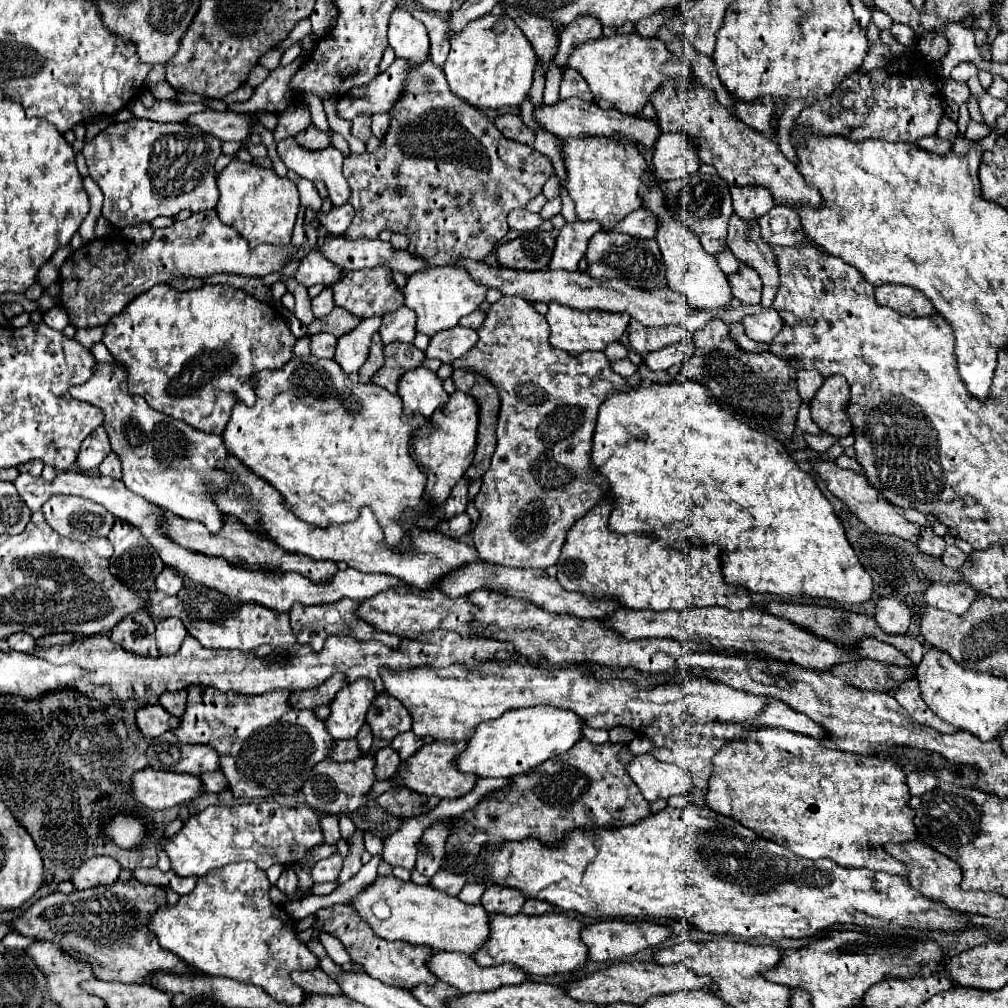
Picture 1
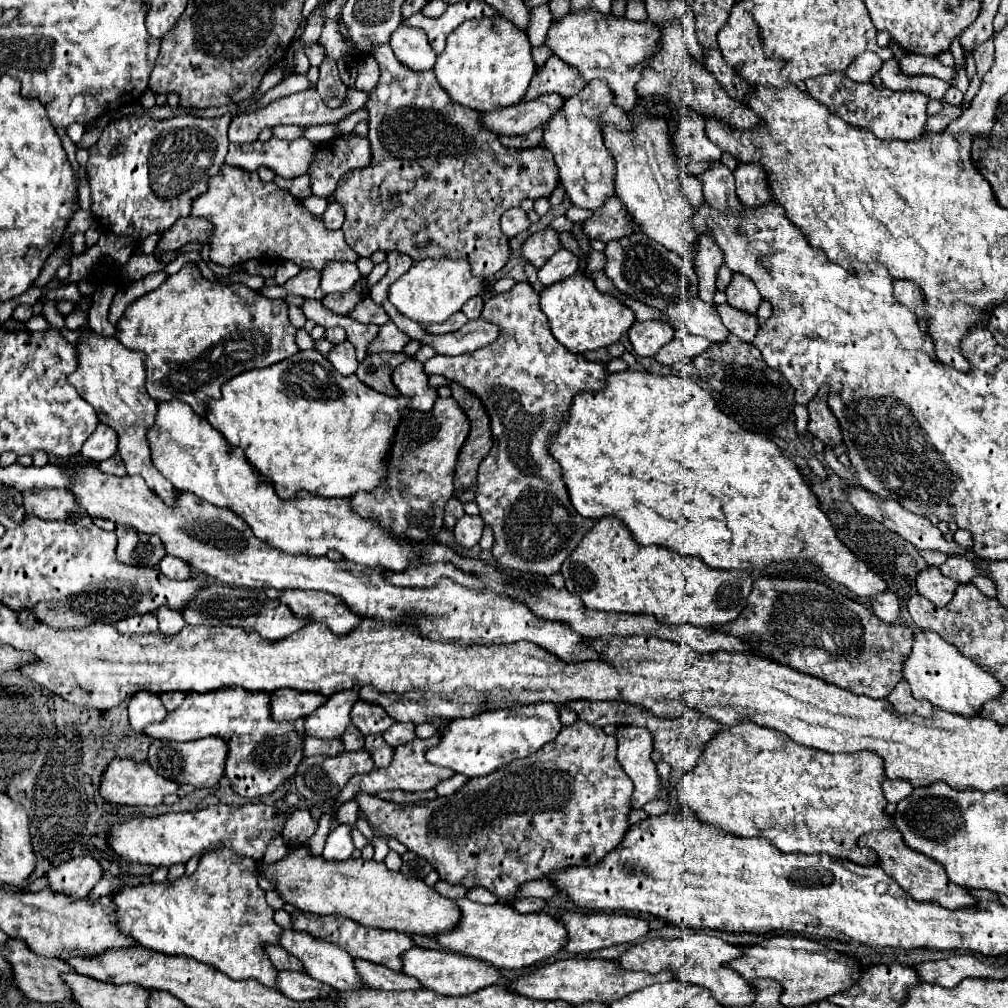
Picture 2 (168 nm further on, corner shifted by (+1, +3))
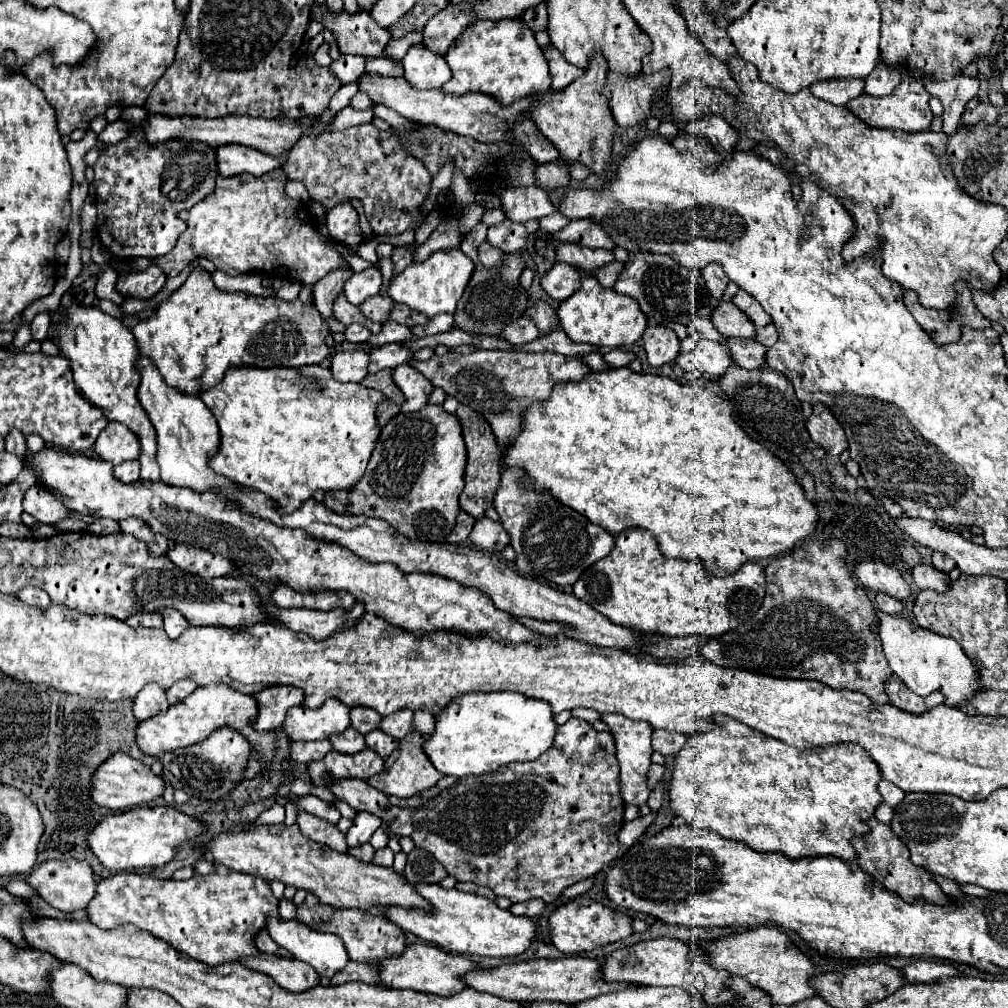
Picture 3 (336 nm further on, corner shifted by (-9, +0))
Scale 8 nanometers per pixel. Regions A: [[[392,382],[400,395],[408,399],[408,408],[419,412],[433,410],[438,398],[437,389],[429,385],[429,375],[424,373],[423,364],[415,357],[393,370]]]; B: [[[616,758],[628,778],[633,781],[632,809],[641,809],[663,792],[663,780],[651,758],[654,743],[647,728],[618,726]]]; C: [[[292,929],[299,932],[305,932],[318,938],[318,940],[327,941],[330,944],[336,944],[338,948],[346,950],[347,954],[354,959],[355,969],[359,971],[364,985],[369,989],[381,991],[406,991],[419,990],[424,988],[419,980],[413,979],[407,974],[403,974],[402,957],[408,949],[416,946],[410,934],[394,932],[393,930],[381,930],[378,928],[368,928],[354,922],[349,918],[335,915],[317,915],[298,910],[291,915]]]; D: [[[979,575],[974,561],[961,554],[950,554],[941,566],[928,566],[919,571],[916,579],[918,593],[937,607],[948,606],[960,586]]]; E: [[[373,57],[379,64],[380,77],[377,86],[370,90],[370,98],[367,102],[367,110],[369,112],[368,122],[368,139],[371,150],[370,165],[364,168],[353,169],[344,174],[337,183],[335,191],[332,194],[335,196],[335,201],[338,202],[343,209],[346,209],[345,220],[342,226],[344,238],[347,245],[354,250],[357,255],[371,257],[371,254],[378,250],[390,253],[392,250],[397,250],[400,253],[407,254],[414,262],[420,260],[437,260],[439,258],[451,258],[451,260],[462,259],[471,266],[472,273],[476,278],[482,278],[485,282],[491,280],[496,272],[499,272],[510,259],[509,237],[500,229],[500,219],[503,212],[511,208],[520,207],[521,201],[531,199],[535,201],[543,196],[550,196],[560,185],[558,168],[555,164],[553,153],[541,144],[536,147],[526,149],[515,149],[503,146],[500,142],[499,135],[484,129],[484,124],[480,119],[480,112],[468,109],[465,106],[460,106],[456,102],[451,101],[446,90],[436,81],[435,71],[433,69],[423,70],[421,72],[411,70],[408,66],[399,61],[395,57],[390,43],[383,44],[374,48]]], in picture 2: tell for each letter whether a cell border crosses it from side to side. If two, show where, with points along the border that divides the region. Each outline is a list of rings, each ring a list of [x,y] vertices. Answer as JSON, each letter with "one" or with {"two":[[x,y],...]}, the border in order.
{"A":"one","B":"one","C":{"two":[[354,959],[366,959],[386,965],[395,971],[401,971]]},"D":{"two":[[938,567],[945,575],[953,577],[959,583]]},"E":"one"}

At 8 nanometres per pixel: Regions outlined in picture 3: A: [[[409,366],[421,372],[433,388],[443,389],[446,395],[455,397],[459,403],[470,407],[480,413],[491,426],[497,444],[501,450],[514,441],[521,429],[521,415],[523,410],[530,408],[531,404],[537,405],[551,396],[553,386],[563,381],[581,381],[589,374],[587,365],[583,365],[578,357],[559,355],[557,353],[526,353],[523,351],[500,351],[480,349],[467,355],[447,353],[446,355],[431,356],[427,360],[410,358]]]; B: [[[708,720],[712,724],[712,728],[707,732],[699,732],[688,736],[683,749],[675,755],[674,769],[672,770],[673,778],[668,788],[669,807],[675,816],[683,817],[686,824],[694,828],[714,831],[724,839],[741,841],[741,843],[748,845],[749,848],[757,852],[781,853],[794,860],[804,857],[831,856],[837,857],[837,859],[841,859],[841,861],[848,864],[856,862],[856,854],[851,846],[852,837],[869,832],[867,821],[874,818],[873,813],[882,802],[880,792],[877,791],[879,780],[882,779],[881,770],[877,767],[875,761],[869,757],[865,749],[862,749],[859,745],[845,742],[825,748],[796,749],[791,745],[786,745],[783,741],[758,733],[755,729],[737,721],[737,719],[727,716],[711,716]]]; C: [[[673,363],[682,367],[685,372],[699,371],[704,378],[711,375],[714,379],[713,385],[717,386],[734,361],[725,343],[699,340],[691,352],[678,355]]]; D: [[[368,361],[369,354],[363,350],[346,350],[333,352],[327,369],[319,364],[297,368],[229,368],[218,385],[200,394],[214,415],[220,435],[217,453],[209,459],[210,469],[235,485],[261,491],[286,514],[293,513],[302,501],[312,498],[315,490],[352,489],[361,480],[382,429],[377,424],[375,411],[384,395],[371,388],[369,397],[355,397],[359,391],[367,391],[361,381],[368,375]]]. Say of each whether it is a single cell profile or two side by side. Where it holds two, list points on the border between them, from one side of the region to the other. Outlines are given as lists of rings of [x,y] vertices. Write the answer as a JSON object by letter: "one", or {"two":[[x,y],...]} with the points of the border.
{"A":"one","B":"one","C":"one","D":{"two":[[328,368],[332,375],[341,382],[360,382]]}}

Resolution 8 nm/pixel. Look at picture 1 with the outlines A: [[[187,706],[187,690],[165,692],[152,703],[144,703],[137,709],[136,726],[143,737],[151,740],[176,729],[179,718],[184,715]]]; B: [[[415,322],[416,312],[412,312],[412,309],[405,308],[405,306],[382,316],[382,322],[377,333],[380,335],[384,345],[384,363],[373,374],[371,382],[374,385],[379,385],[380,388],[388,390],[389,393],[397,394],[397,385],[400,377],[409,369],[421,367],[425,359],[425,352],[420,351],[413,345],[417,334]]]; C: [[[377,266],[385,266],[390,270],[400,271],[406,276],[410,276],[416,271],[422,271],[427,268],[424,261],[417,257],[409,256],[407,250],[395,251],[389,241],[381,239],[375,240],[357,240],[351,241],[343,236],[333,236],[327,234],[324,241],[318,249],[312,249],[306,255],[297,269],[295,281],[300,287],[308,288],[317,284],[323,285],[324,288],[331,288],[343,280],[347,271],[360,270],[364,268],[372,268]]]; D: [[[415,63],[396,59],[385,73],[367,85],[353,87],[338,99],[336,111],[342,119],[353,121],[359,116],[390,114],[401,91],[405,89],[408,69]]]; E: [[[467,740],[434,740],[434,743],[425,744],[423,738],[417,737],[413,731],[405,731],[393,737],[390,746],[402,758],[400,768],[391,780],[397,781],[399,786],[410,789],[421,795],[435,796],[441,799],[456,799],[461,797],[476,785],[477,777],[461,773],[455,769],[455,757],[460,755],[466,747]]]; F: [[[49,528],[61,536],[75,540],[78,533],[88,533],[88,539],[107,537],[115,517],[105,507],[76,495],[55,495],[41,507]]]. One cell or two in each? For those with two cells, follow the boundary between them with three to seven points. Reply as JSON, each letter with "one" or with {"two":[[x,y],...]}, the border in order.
{"A":{"two":[[156,701],[167,710],[178,718]]},"B":{"two":[[412,343],[394,341],[384,346]]},"C":{"two":[[320,247],[319,249],[328,258],[342,265],[347,270]]},"D":"one","E":{"two":[[425,744],[420,746],[410,756],[402,759]]},"F":"one"}

